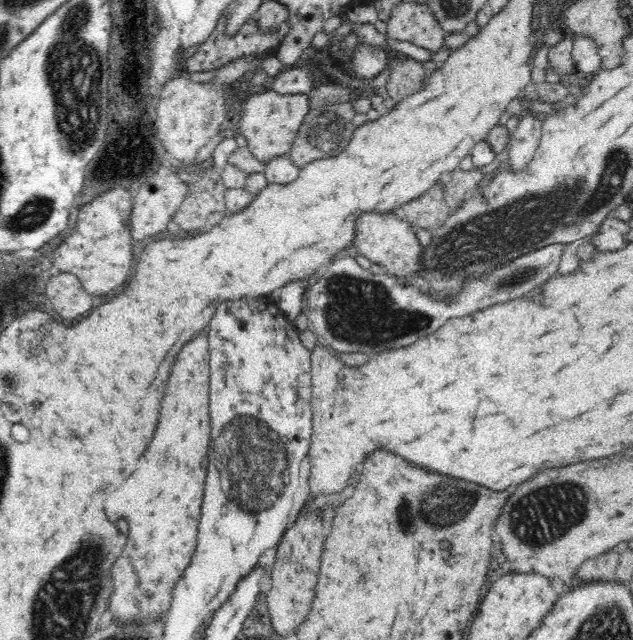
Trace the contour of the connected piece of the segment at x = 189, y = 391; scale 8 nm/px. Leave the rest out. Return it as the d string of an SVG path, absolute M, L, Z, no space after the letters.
M200 332L194 340L190 340L176 356L172 364L168 388L164 394L164 402L160 408L158 430L144 454L144 460L136 464L136 472L116 490L110 500L106 500L106 512L110 520L126 518L130 524L130 540L128 550L142 556L126 556L128 568L114 570L116 590L110 598L110 608L114 610L114 618L120 620L148 620L164 617L170 609L172 588L180 580L182 572L188 568L197 547L200 520L200 506L204 496L204 482L208 472L208 446L210 446L211 418L209 415L209 382L211 375L208 335Z

